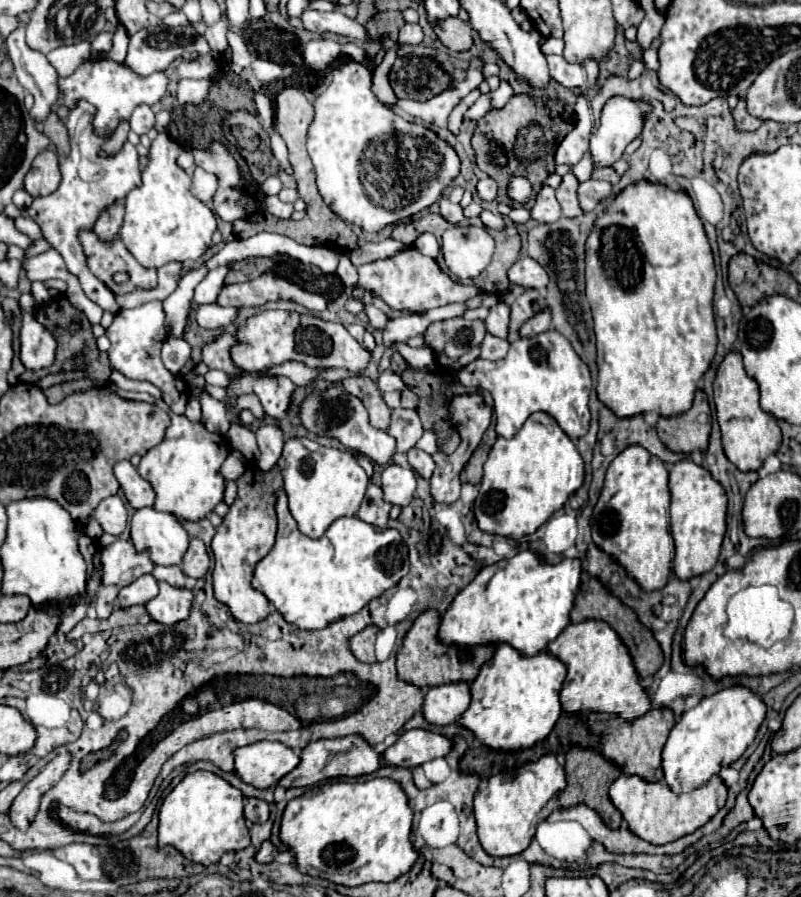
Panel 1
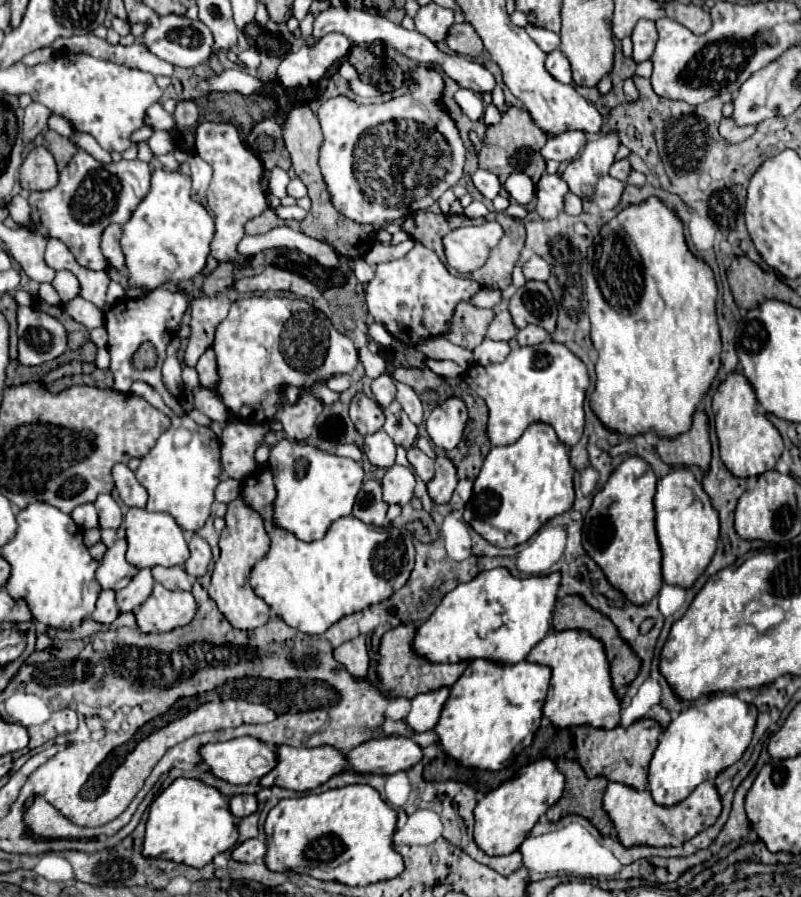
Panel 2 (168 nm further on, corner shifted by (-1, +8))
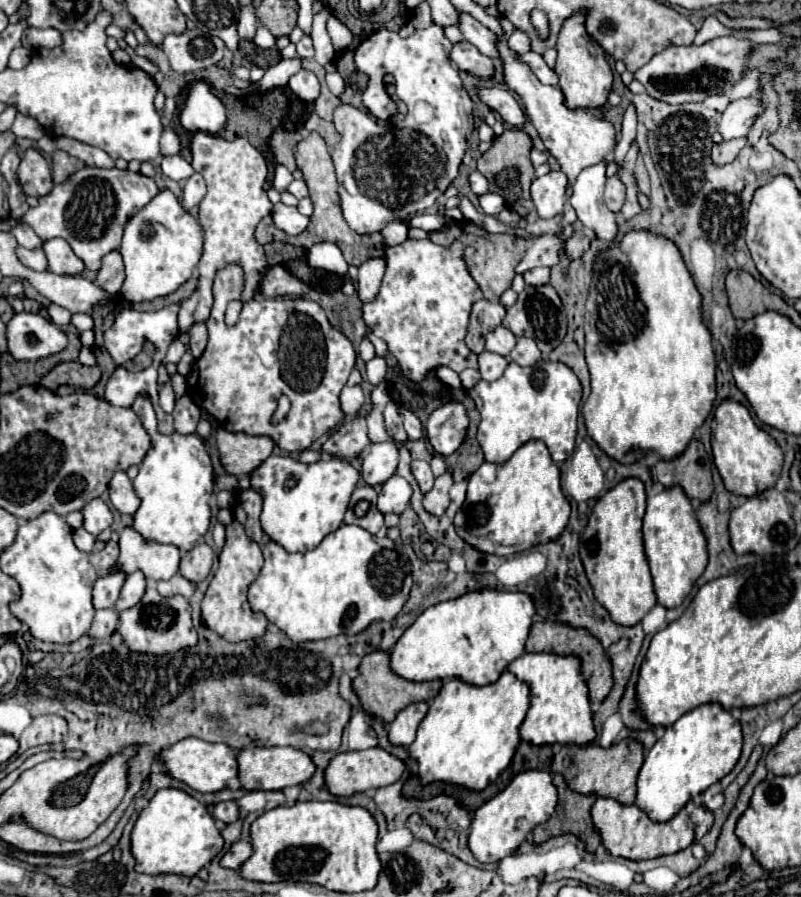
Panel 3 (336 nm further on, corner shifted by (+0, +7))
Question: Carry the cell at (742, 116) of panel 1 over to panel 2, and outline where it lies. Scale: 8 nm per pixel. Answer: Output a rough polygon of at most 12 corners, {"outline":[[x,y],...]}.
{"outline":[[732,117],[720,123],[720,135],[730,143],[748,139],[754,125],[736,125]]}

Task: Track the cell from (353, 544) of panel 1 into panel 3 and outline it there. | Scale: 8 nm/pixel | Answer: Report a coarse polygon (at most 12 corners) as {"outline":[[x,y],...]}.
{"outline":[[255,490],[233,508],[265,566],[249,586],[293,642],[393,620],[411,562],[339,526],[287,554]]}

